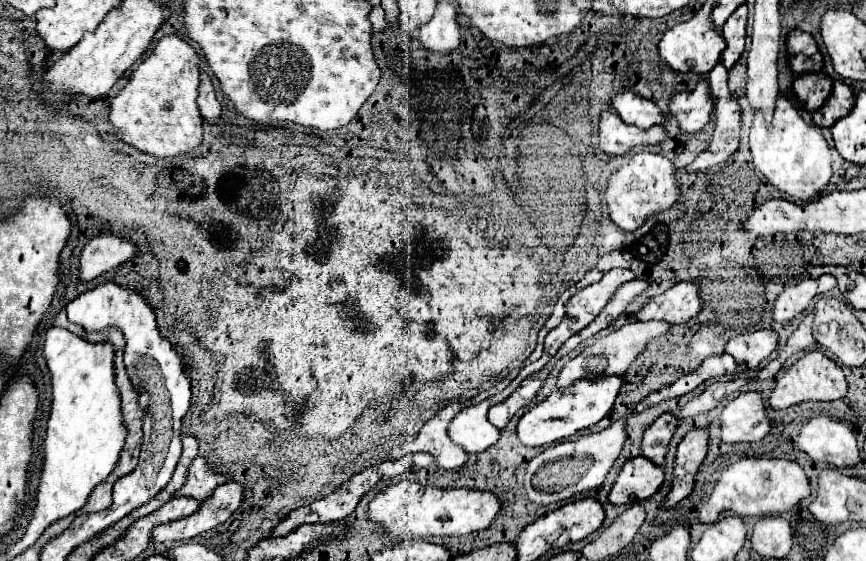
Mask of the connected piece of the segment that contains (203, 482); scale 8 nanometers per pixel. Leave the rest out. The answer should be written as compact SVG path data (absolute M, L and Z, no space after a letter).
M198 456L190 466L184 488L180 488L176 492L176 496L192 496L196 500L206 500L206 498L212 496L212 492L218 484L224 484L224 482L230 482L230 480L232 478L220 474L218 470L214 470L212 464L208 464L202 456Z

